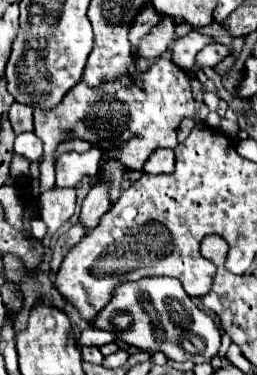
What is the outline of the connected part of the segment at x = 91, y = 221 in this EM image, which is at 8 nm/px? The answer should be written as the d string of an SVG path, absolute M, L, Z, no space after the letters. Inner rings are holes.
M95 183L91 187L89 195L85 197L83 207L81 207L81 215L79 215L79 221L85 227L85 233L95 229L99 219L101 219L101 215L109 211L111 203L109 203L109 195L107 193L109 193L109 187L105 183Z

